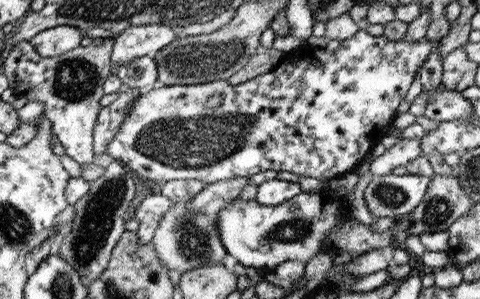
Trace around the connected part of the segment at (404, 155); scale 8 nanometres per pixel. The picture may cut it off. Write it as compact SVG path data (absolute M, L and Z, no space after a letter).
M401 138L394 146L387 148L381 156L369 163L369 172L373 176L388 175L394 168L407 165L411 160L421 154L421 144L419 138L407 140Z

